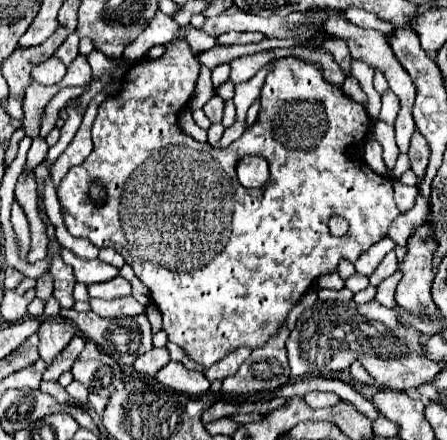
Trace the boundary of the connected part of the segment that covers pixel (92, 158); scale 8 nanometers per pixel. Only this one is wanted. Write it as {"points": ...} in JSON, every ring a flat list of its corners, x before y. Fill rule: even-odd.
{"points":[[184,39,170,41,166,45,164,57,160,57,156,61,146,59,146,61,134,63,122,77,120,93,114,95,114,97,108,97,98,107,98,115,96,115,94,125,92,125,94,149,92,149,92,153,88,155,88,159,84,163,80,163,76,167,70,167,70,171,66,173,66,177,62,179,62,183,58,187,58,199,60,199,60,205,62,205,62,215,64,215,66,229,74,237,90,239,100,249,102,247,116,249,126,259,126,263,136,271,136,277,150,289,150,297,162,313,162,329,168,333,168,339,172,343,180,345,192,361,196,361,198,365,210,367,212,363,224,359,228,353,236,351,238,347,250,347,250,349,264,347,264,343,268,343,268,339,272,339,280,331,280,327,284,325,290,309,304,297,306,291,310,291,314,287,318,277,334,273,342,259,354,263,372,243,380,241,388,233,390,223,396,219,396,215,400,215,400,211,398,211,398,207,392,199,392,181,390,181,390,177,382,177,382,175,374,173,362,161,362,157,352,155,352,151,350,151,350,149,358,149,360,143,364,141,364,137,370,133,372,119,368,117,366,109,360,103,346,97,344,91,338,85,328,83,322,77,322,71,316,65,302,63,300,59,294,59,294,57,278,59,276,65,274,65,274,71,268,75,262,87,260,94,260,111,262,112,256,119,256,123,250,125,240,139,236,139,234,143,230,143,224,149,214,149,210,143,194,141,178,125,178,115,184,109,184,105,190,101,190,97,194,93,194,87,196,87,196,81,198,81,198,75,200,75,200,63,198,63,196,55,192,53,188,41,184,41],[246,155,266,157,268,165,270,165,270,179,266,181,266,185,262,189,246,189,238,183,236,163],[92,183,102,183,104,185,106,203,96,203,96,201,90,199,90,185],[332,215,342,215,350,223,350,229,344,237,332,237,330,235,328,219]]}

